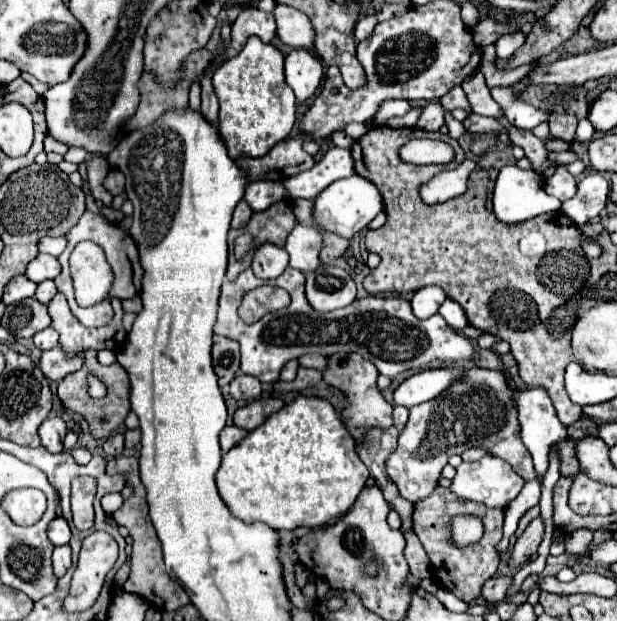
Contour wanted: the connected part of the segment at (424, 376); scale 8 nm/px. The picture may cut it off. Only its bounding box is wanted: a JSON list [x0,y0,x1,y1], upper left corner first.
[395,370,465,408]

